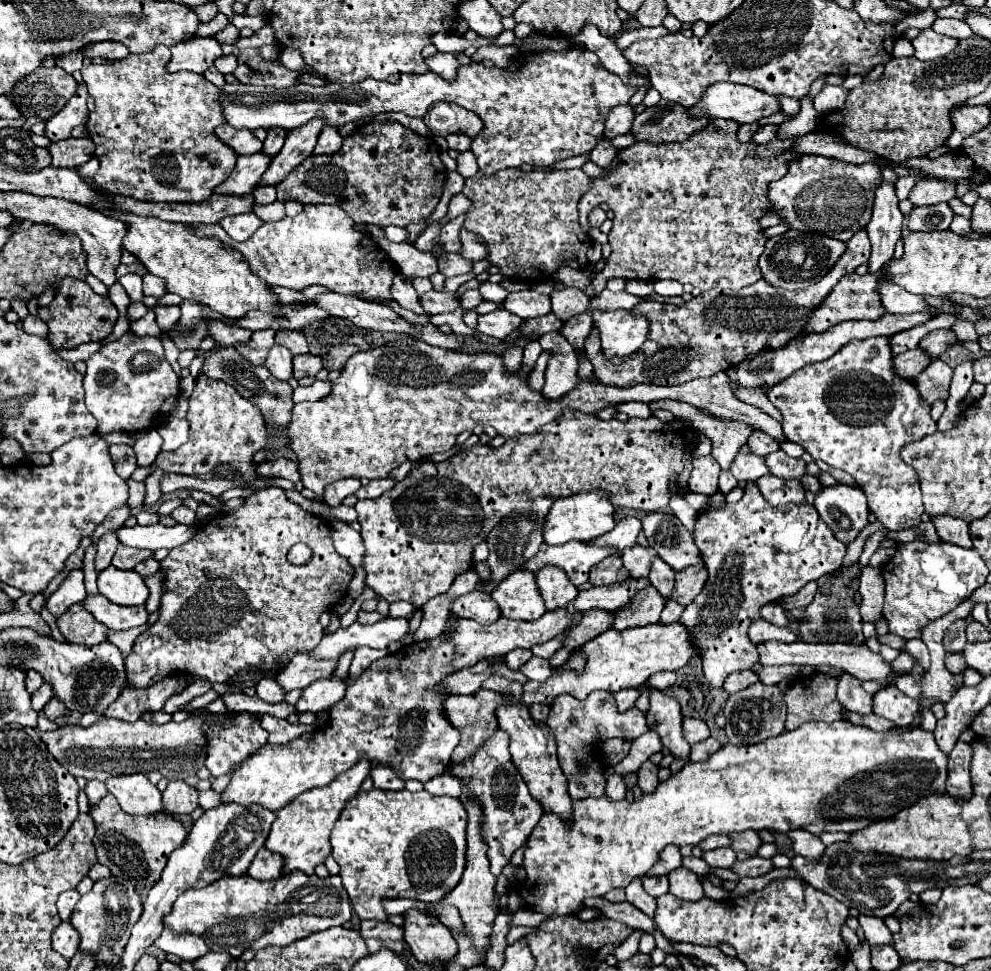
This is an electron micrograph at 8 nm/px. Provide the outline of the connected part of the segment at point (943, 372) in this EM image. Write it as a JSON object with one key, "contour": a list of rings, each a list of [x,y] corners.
{"contour":[[[935,359],[923,373],[919,373],[919,377],[913,379],[913,383],[917,385],[921,397],[929,405],[933,405],[937,399],[947,399],[951,375],[953,375],[953,369],[941,359]]]}

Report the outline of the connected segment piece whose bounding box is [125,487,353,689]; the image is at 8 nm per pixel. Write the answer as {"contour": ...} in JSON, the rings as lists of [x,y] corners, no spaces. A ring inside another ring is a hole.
{"contour":[[[267,487],[267,489],[261,489],[253,495],[249,495],[245,499],[245,503],[233,513],[233,515],[225,515],[225,513],[217,513],[211,521],[207,523],[201,523],[203,527],[197,529],[197,535],[193,539],[193,543],[185,543],[181,547],[175,547],[169,551],[167,559],[163,559],[161,567],[165,569],[165,593],[161,597],[161,615],[159,615],[159,621],[153,623],[145,633],[141,633],[137,639],[135,639],[135,645],[131,649],[131,653],[127,655],[125,659],[125,669],[127,669],[127,679],[131,683],[131,687],[147,687],[147,685],[153,685],[161,679],[165,679],[167,675],[173,675],[173,673],[191,673],[191,675],[201,675],[201,677],[207,677],[209,681],[213,683],[225,683],[227,679],[231,679],[239,669],[273,669],[275,667],[275,661],[279,657],[283,659],[291,659],[295,653],[307,653],[311,651],[319,641],[321,641],[321,633],[323,633],[323,627],[319,623],[319,615],[323,611],[329,611],[343,595],[347,595],[347,585],[353,577],[353,567],[349,565],[349,561],[345,557],[341,557],[335,547],[333,547],[333,541],[329,537],[329,523],[321,517],[315,517],[307,511],[303,511],[297,503],[289,501],[285,491],[279,489],[279,487]],[[295,543],[305,543],[313,549],[313,559],[305,565],[291,565],[287,561],[287,551],[295,545]]]}

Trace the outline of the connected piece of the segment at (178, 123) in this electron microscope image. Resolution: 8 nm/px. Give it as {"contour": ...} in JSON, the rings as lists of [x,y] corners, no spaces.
{"contour":[[[155,47],[151,53],[131,53],[113,63],[91,63],[89,67],[81,69],[89,95],[95,99],[95,111],[87,121],[87,129],[97,147],[95,157],[101,163],[93,177],[97,189],[127,195],[139,201],[201,203],[213,195],[213,189],[221,185],[227,175],[231,175],[237,153],[227,149],[227,145],[215,137],[215,127],[227,123],[223,121],[223,89],[197,73],[165,71],[170,58],[169,47]]]}

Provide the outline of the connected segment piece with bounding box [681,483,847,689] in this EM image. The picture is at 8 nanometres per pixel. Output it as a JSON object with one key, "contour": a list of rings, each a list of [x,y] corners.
{"contour":[[[747,483],[745,495],[739,503],[725,503],[721,509],[705,507],[695,523],[695,545],[699,545],[703,563],[707,567],[707,585],[703,593],[685,607],[681,623],[691,633],[691,643],[699,651],[701,667],[707,683],[715,689],[723,689],[725,679],[743,669],[751,669],[759,661],[757,643],[749,639],[749,627],[755,619],[761,619],[761,607],[767,603],[779,603],[781,597],[795,595],[805,583],[817,581],[823,575],[831,575],[841,567],[847,547],[839,545],[827,523],[819,517],[817,509],[809,503],[803,505],[779,505],[771,507],[759,493],[755,483]]]}

